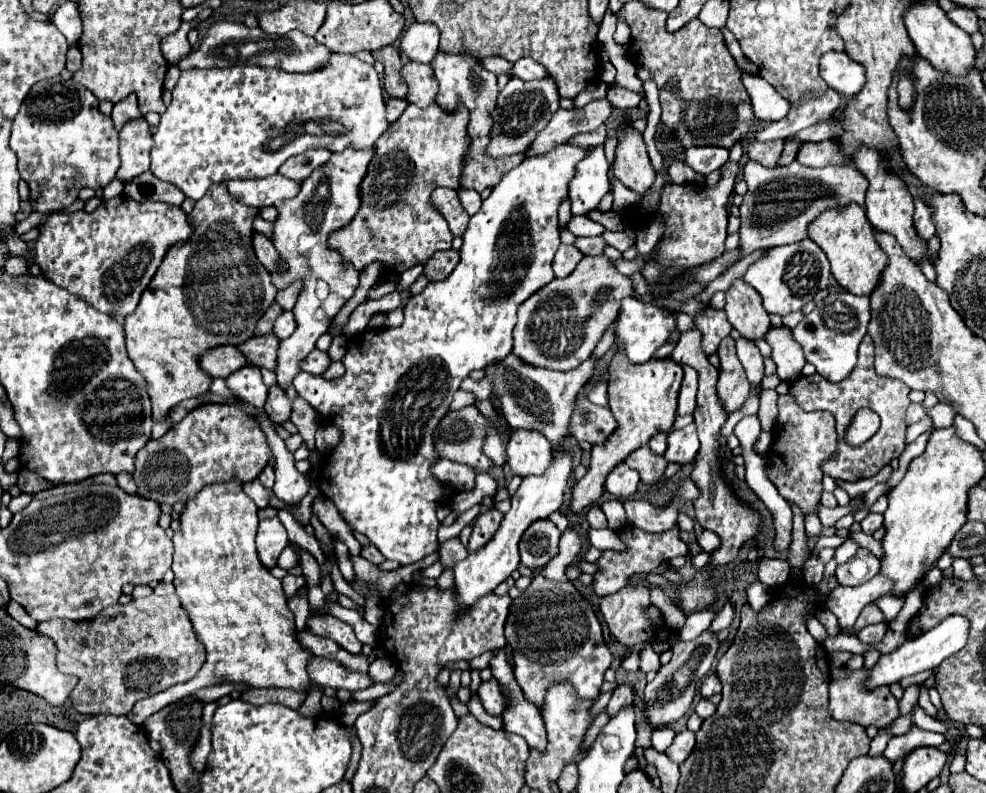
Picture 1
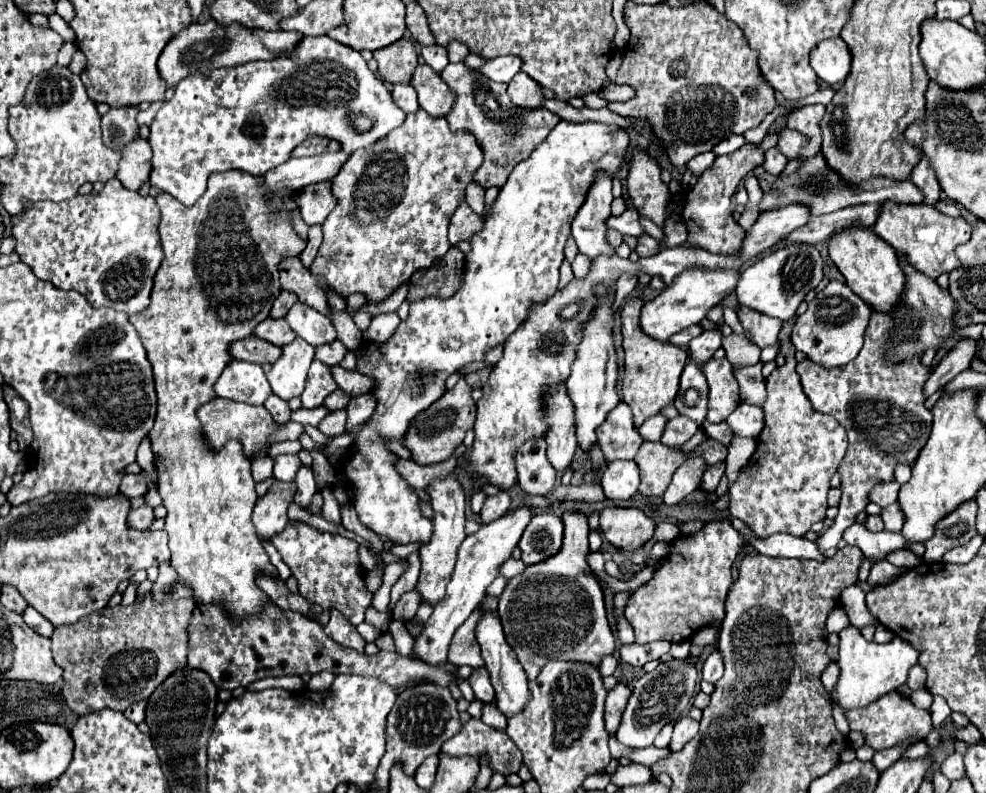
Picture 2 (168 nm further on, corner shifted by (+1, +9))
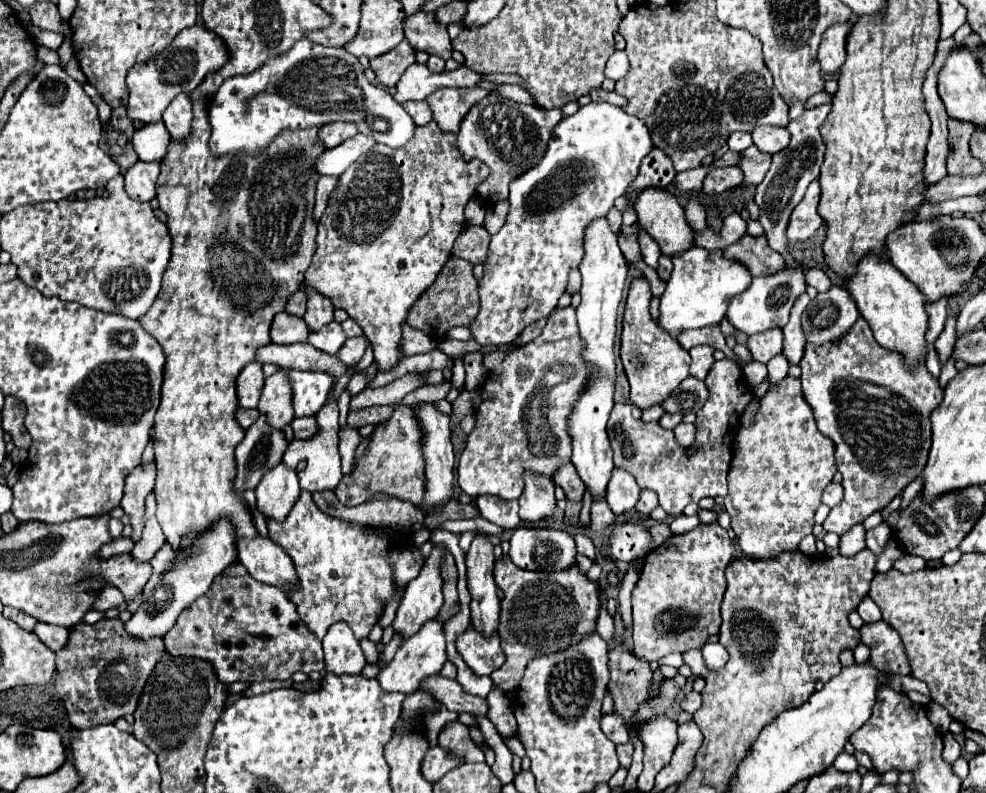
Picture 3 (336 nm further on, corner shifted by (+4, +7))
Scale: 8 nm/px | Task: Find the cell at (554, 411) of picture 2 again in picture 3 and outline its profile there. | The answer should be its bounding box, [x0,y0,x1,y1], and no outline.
[553,463,585,501]

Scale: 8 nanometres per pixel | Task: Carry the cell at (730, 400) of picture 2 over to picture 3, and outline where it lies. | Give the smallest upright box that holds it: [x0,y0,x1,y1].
[607,359,753,517]

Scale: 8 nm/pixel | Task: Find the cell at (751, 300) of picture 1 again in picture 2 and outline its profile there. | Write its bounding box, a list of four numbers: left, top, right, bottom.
[738,307,782,347]

